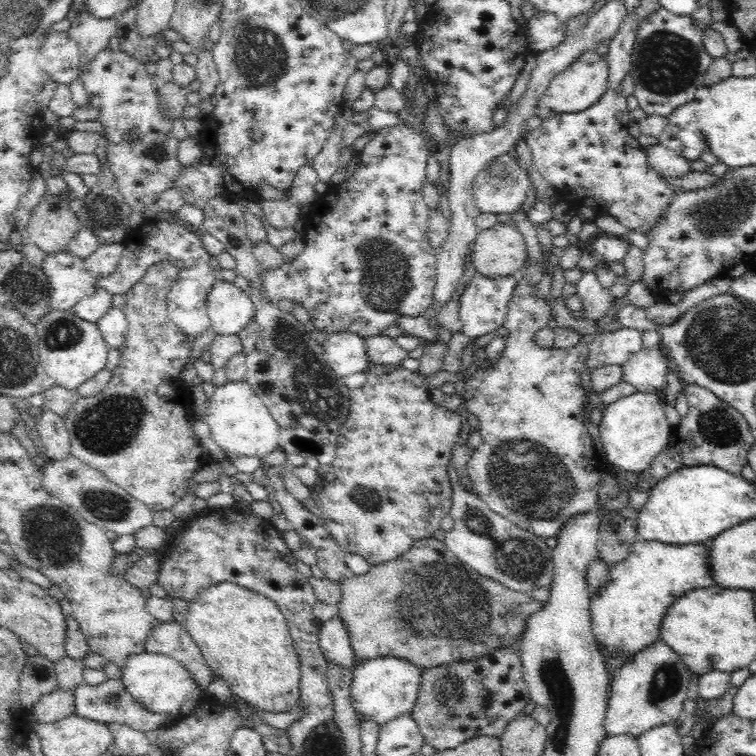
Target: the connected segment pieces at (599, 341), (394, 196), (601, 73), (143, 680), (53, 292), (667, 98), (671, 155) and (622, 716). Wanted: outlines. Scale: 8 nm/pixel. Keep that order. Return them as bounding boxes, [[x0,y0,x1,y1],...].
[[583,327,642,372],[261,120,436,338],[534,52,609,118],[122,651,202,716],[41,253,94,310],[629,7,713,117],[645,143,690,178],[604,639,692,738]]

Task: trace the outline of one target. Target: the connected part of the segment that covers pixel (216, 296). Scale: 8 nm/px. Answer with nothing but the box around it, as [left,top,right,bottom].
[206,279,254,335]

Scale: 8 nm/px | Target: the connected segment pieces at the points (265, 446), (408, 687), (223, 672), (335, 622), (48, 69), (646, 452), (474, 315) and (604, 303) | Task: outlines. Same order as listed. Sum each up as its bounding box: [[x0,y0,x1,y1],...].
[[191,381,279,461],[351,656,424,725],[185,582,302,712],[318,615,353,670],[38,30,80,84],[598,391,674,474],[460,272,518,340],[577,271,614,323]]

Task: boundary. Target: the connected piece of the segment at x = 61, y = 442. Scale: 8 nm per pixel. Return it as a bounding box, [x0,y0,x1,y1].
[37,408,71,460]

